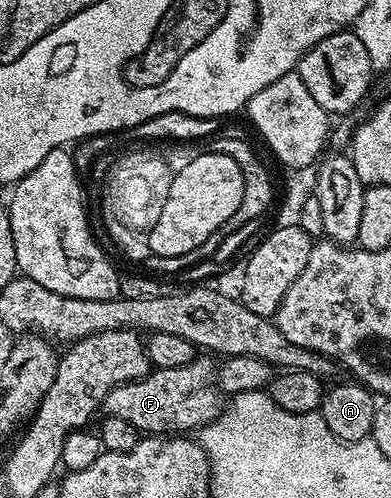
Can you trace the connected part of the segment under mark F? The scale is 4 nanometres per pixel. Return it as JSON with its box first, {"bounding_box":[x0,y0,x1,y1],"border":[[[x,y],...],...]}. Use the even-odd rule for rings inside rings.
{"bounding_box":[102,356,221,436],"border":[[[197,356],[181,368],[152,369],[135,382],[115,386],[105,396],[102,409],[106,417],[126,420],[147,436],[183,436],[209,425],[221,409],[217,385],[217,362],[211,356]],[[207,357],[207,358],[203,358]],[[107,410],[107,411],[106,411]]]}

